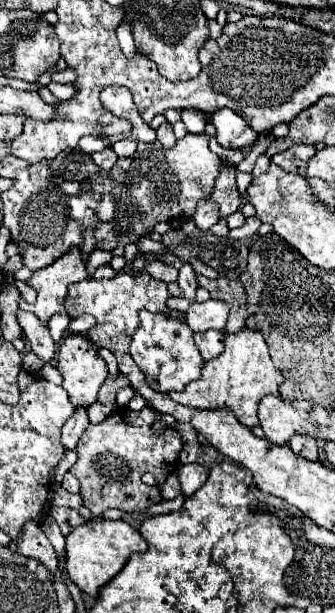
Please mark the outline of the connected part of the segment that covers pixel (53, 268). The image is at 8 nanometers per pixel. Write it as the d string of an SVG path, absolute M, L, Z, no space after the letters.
M73 246L53 264L33 272L29 286L37 290L37 302L27 304L19 300L19 308L31 310L43 322L47 322L53 314L65 314L63 302L67 296L67 286L81 282L85 278L87 278L87 272L85 272L85 260L81 256L81 248Z

